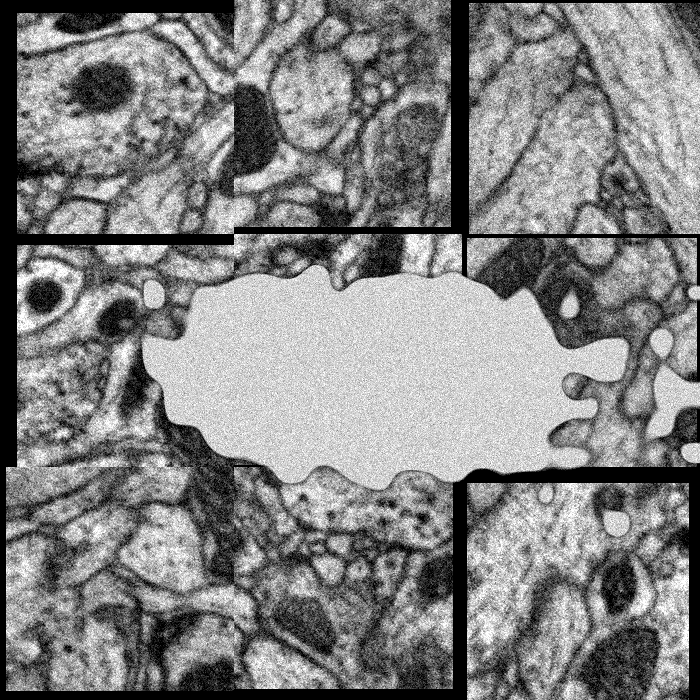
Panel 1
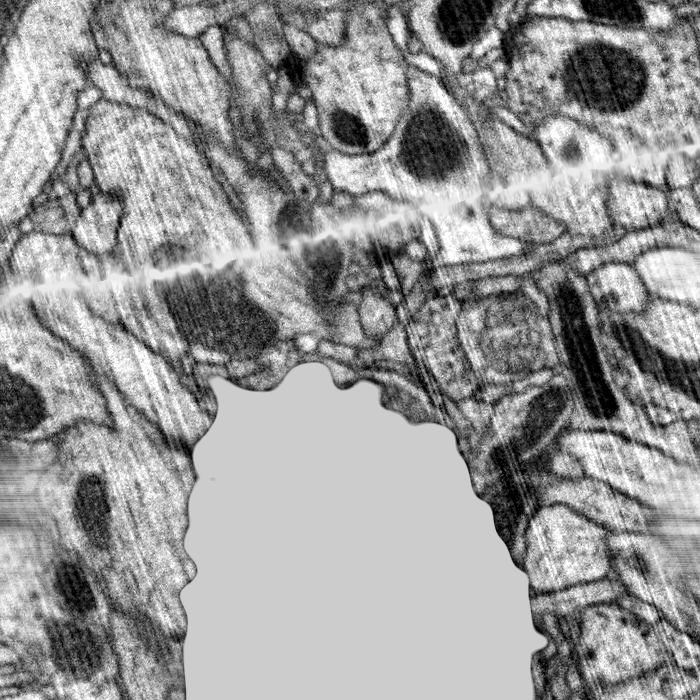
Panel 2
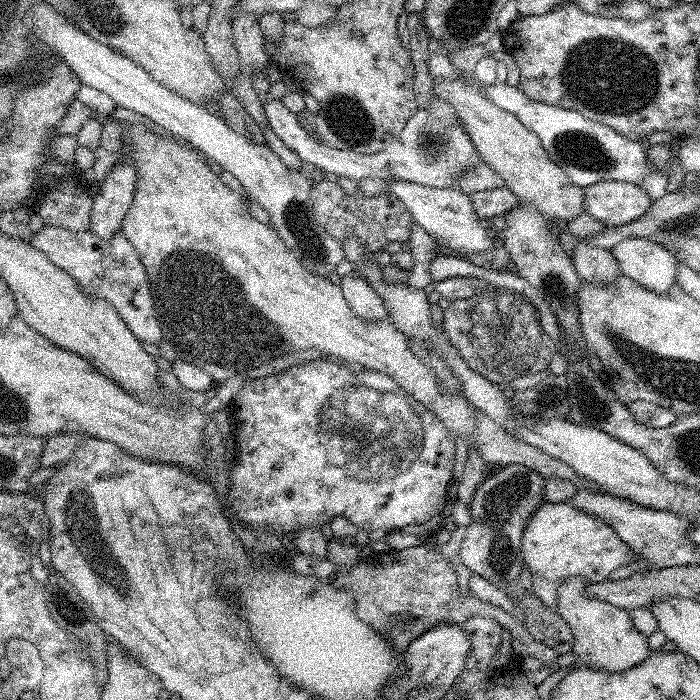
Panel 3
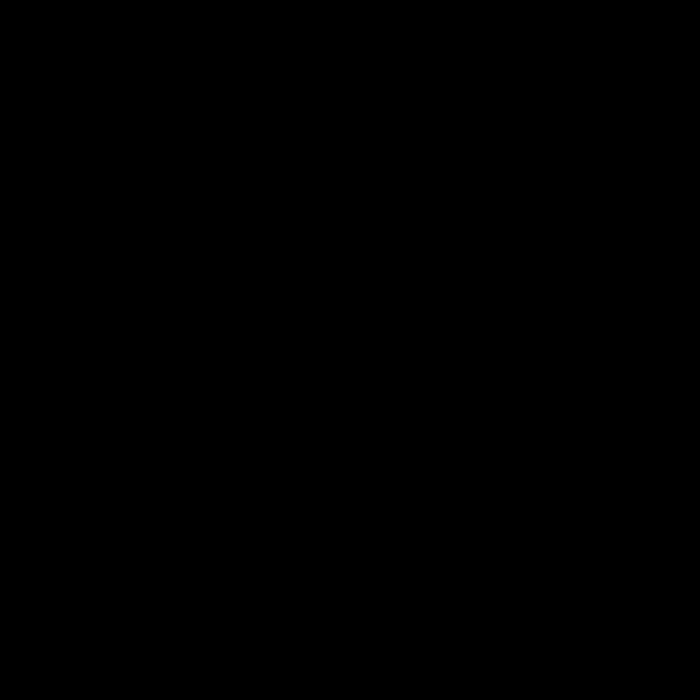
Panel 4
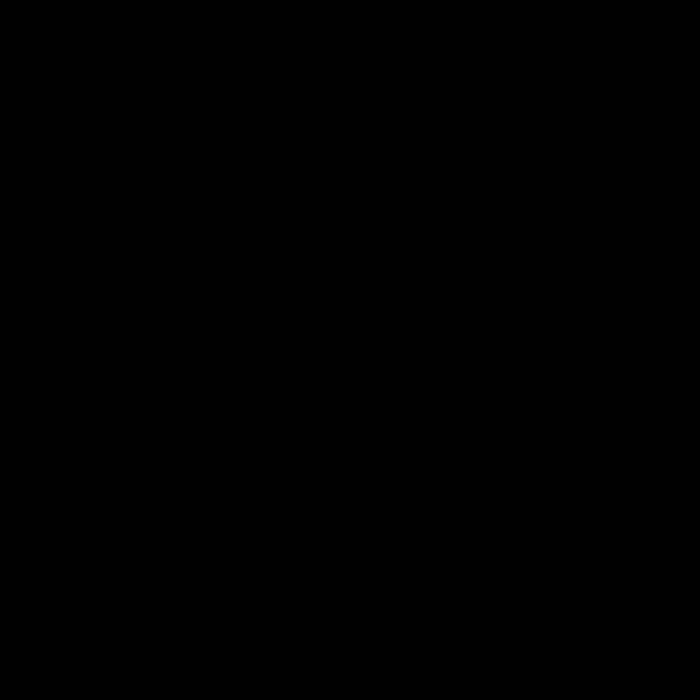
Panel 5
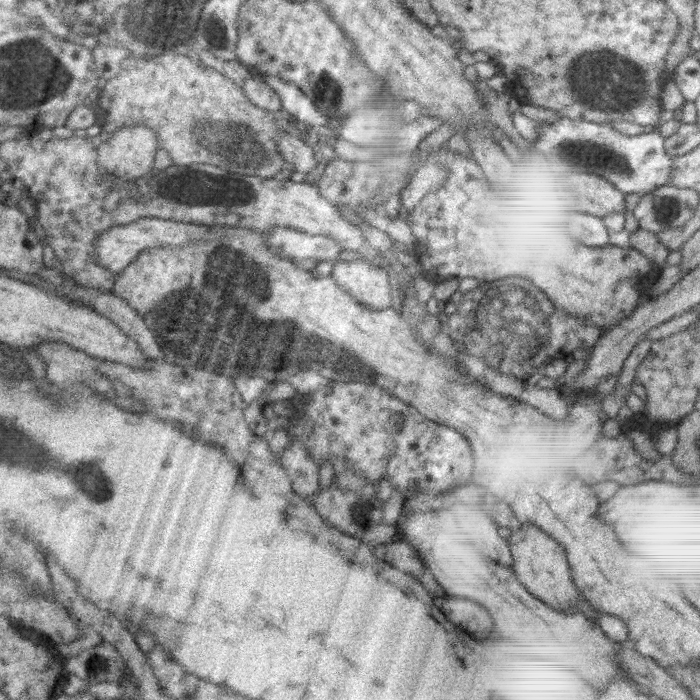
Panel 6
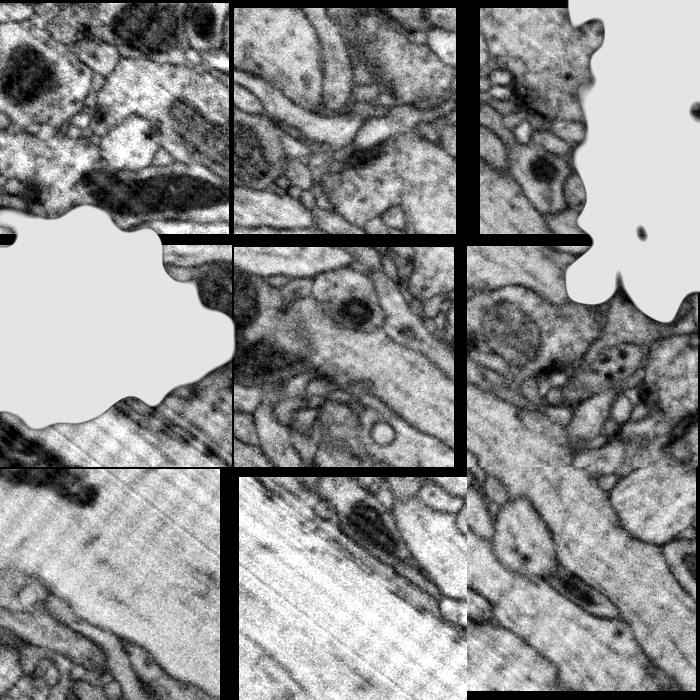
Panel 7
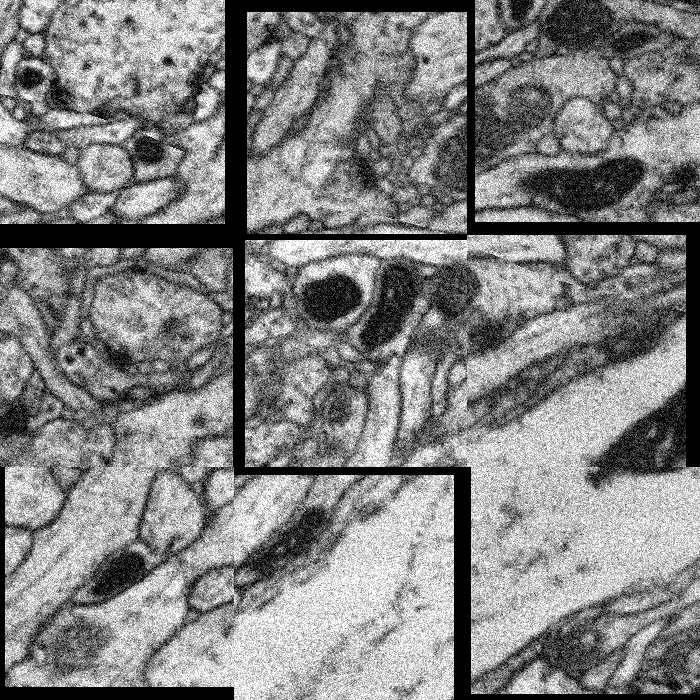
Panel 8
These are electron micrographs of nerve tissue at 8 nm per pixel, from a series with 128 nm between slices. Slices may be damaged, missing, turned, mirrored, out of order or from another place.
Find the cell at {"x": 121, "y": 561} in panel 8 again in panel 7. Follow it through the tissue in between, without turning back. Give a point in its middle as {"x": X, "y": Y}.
{"x": 589, "y": 599}

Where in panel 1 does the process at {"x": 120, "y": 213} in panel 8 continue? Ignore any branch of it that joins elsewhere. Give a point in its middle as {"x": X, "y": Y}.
{"x": 42, "y": 291}

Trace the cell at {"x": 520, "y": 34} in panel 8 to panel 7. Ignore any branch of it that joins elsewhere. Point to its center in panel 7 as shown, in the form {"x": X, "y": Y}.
{"x": 337, "y": 131}

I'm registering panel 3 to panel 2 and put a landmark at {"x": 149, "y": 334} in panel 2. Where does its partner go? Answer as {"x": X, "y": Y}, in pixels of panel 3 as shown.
{"x": 141, "y": 336}

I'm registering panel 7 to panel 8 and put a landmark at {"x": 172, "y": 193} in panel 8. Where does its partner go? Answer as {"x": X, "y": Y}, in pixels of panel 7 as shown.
{"x": 519, "y": 215}

